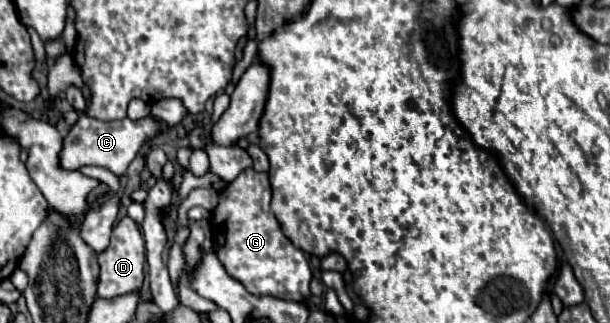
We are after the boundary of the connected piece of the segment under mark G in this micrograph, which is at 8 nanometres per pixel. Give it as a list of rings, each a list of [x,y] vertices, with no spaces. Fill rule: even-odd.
[[[252,167],[244,169],[218,193],[218,205],[210,217],[216,255],[226,273],[240,281],[248,293],[302,303],[310,295],[312,271],[306,255],[282,235],[280,225],[270,211],[270,197],[268,173],[258,173]]]

